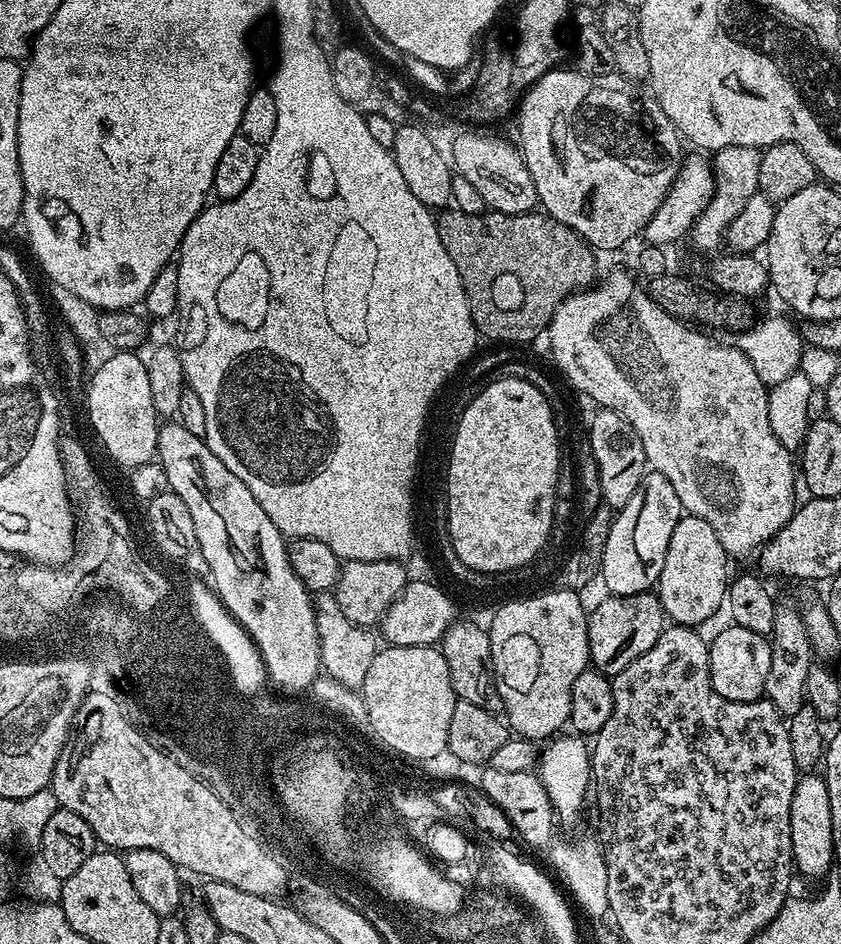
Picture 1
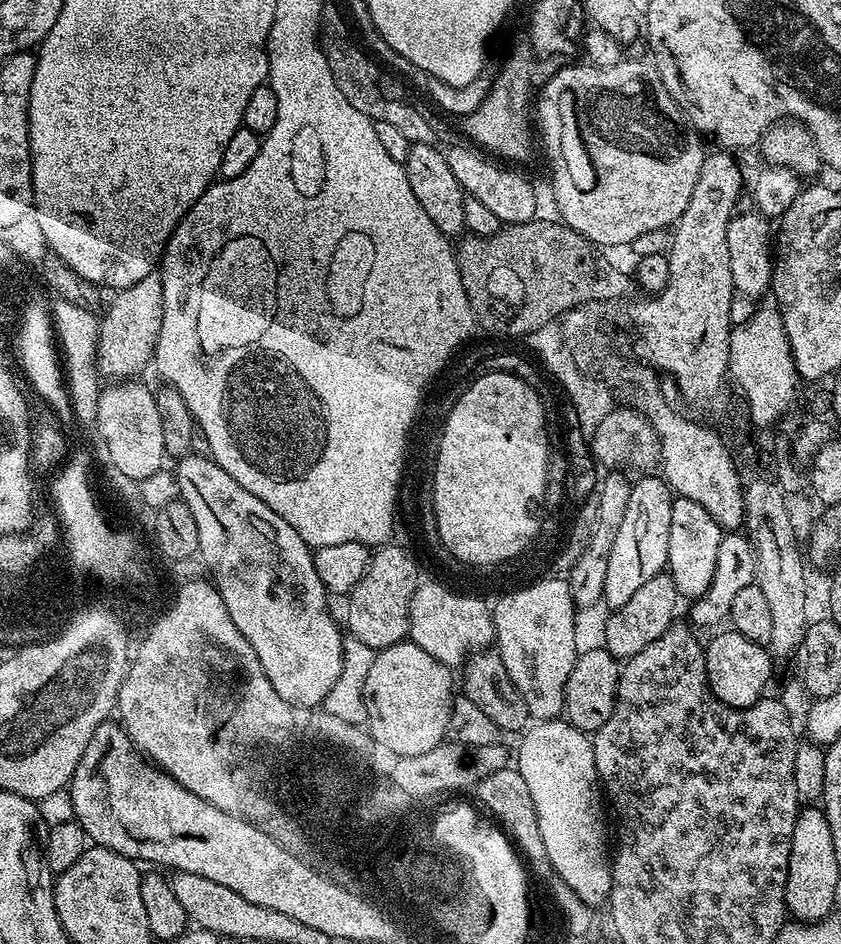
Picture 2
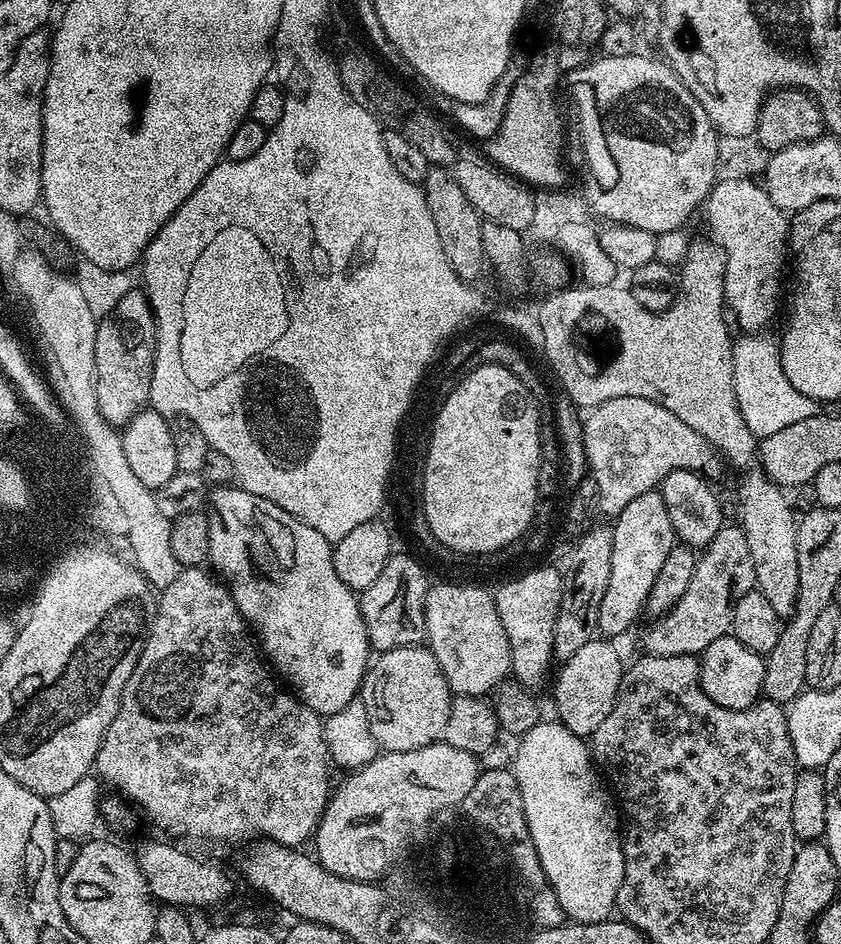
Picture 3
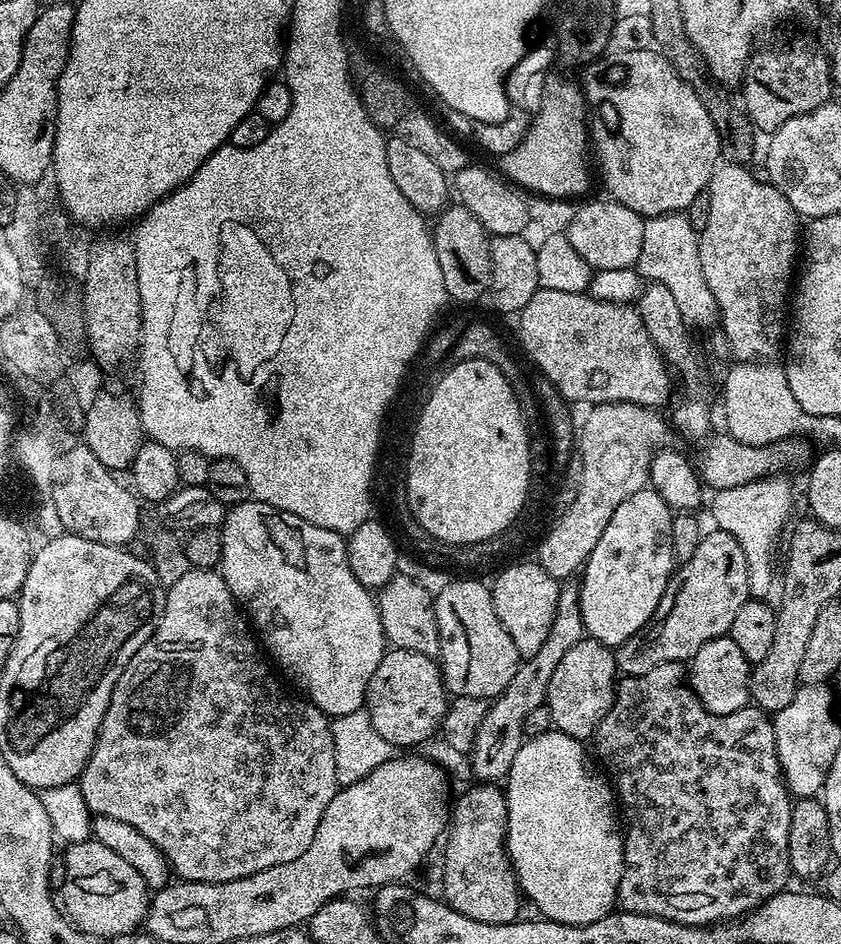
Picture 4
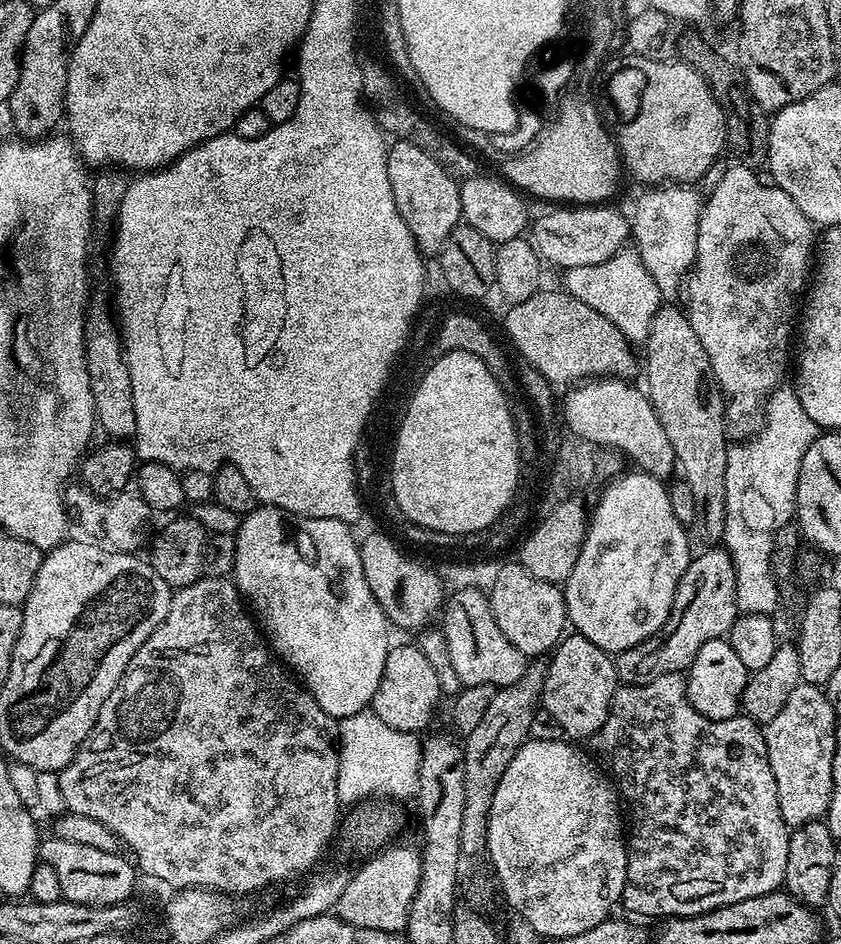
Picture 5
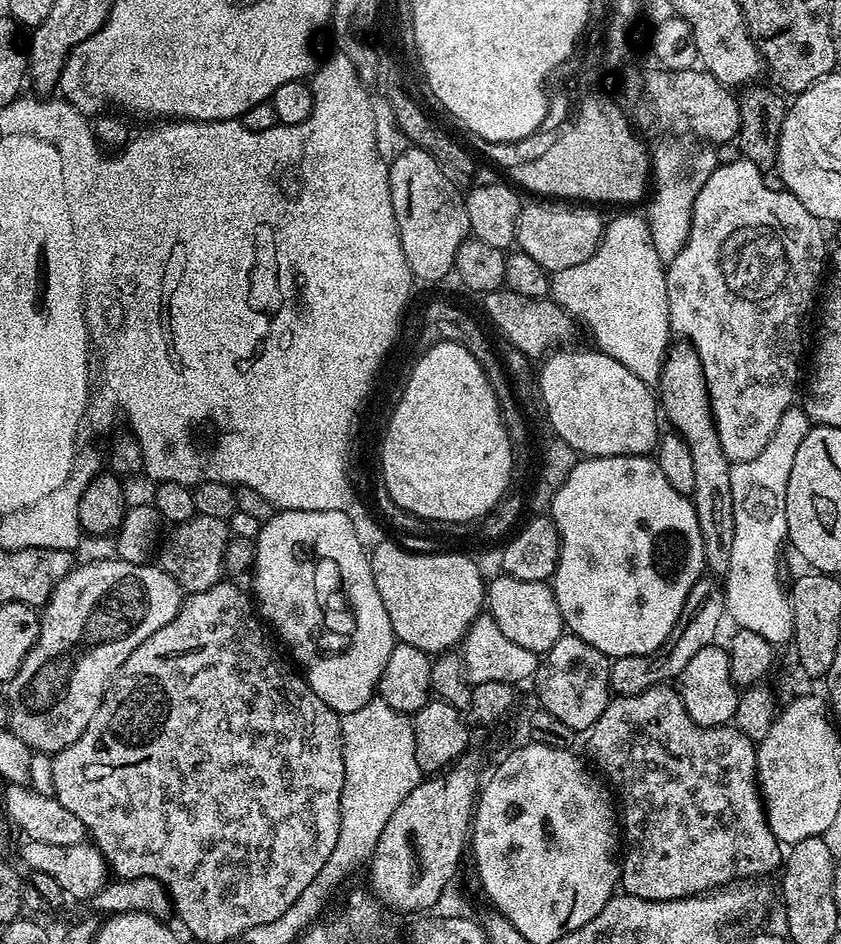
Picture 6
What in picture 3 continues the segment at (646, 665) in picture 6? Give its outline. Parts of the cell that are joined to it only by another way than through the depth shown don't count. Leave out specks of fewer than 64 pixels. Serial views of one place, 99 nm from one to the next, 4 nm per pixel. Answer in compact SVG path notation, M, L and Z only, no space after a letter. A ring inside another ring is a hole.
M725 526L714 534L708 547L699 553L694 578L686 586L686 594L668 613L659 617L656 624L644 636L643 651L650 656L686 654L696 656L704 652L714 638L729 635L732 630L734 605L742 594L750 590L750 580L746 575L746 549L744 529L739 526Z

